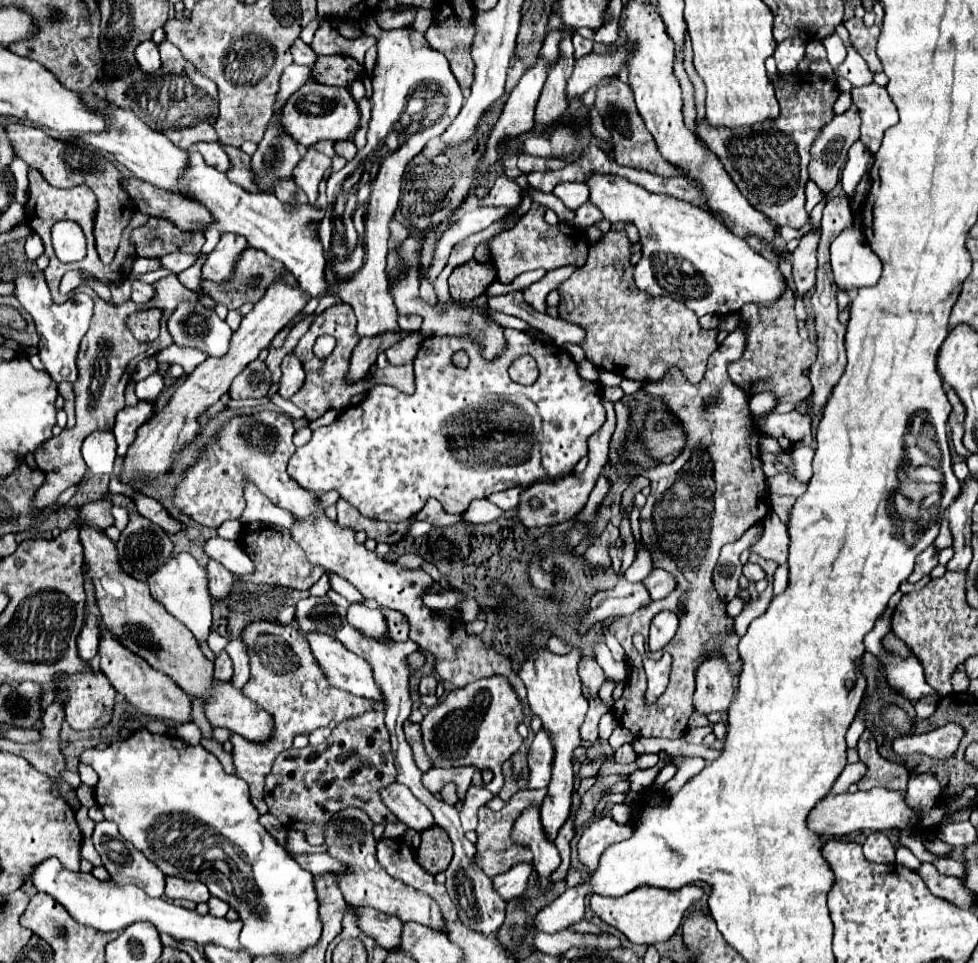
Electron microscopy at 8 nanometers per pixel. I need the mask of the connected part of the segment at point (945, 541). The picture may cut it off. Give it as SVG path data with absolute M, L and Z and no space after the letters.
M943 518L943 522L941 522L941 530L939 530L939 536L935 538L935 548L937 550L943 550L943 548L949 548L951 546L951 532L949 532L949 524L947 524L947 520Z

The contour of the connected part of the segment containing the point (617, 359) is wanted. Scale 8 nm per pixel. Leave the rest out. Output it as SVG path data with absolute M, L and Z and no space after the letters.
M607 232L605 238L599 242L599 246L589 248L587 262L577 268L569 280L559 284L557 292L561 296L559 302L559 316L567 322L579 324L585 328L585 338L581 348L595 366L609 370L613 374L623 374L623 378L639 380L639 382L651 382L663 378L669 366L679 366L689 382L699 382L705 374L707 358L719 348L717 336L719 330L705 330L699 326L699 316L691 312L681 300L673 298L655 298L647 296L645 292L639 292L633 282L633 266L629 262L629 248L631 242L625 232Z

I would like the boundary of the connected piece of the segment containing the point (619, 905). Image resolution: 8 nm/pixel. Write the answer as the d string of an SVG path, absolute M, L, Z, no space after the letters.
M687 884L677 890L667 890L667 888L655 888L655 886L639 886L631 890L625 896L619 898L607 898L593 894L591 896L591 910L609 926L617 928L623 932L633 944L657 944L669 940L677 926L681 924L685 912L699 902L703 896L703 888L697 884Z

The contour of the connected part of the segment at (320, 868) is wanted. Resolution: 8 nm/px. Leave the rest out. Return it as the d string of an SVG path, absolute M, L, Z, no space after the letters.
M303 854L303 856L295 856L295 860L303 870L309 870L315 876L343 870L343 864L339 864L337 860L331 860L327 854Z

